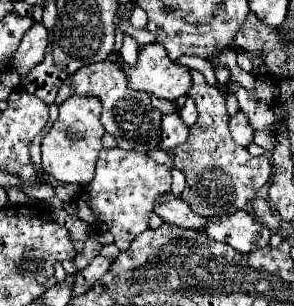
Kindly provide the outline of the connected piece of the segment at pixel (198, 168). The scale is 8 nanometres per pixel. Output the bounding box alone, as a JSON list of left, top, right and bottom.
[168,71,272,217]

